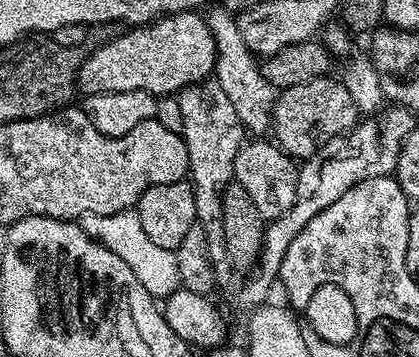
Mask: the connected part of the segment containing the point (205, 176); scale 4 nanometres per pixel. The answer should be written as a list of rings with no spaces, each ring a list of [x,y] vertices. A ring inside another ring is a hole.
[[[217,80],[185,86],[178,91],[176,97],[180,104],[180,116],[184,116],[181,136],[188,148],[188,178],[196,196],[196,224],[204,230],[204,240],[208,240],[208,256],[215,279],[219,283],[226,282],[230,274],[232,275],[232,267],[228,260],[228,252],[224,248],[222,197],[226,185],[234,181],[236,156],[244,144],[244,127],[240,116],[236,116],[236,108],[232,108],[232,100],[228,100],[228,95],[224,93],[224,88],[220,88]]]

